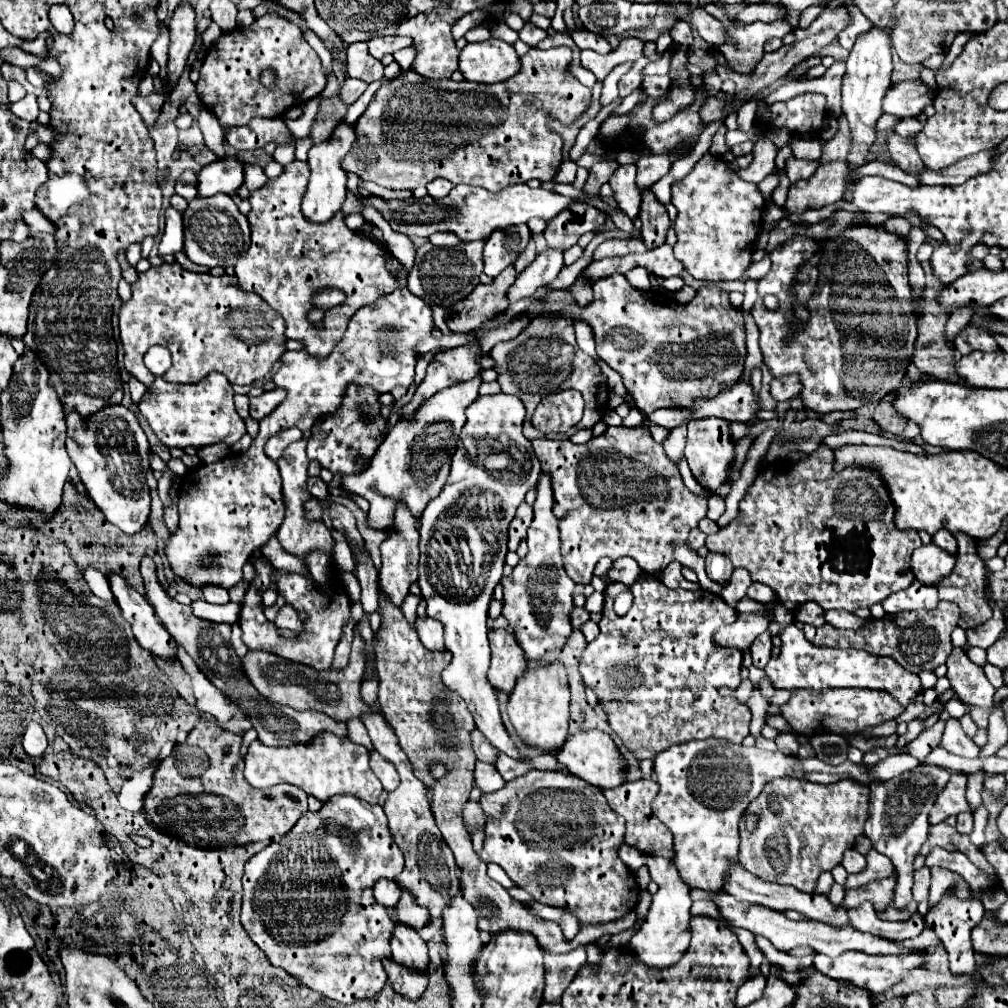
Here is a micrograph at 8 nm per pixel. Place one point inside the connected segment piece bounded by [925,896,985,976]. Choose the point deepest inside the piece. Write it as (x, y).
(953, 920)

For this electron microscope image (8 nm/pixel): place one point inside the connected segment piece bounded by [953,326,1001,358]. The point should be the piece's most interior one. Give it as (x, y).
(971, 338)

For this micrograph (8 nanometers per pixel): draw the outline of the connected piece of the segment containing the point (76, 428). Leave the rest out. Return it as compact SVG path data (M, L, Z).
M103 408L93 416L93 420L89 420L89 424L85 424L81 416L69 414L67 454L79 470L87 494L111 524L125 534L137 534L149 522L151 498L145 480L145 472L149 468L149 442L129 408Z

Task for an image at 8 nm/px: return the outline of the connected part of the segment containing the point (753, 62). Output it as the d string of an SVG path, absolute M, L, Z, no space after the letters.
M707 4L705 10L723 22L729 40L719 50L723 52L729 70L737 74L751 74L763 57L763 44L771 38L783 38L793 30L785 18L769 24L755 22L743 26L723 18L723 6L719 4Z

